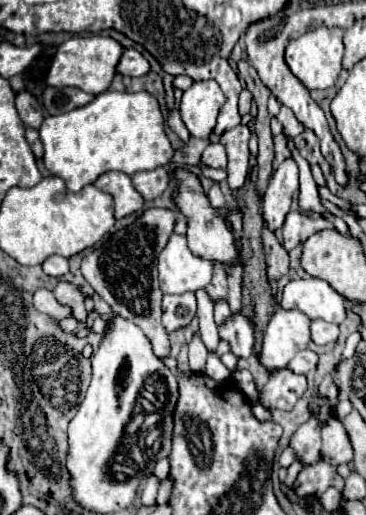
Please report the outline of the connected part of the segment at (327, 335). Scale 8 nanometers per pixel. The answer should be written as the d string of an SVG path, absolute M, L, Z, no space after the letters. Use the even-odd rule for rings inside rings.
M312 321L310 331L312 331L312 341L318 345L336 343L338 339L338 325L332 325L326 321Z

